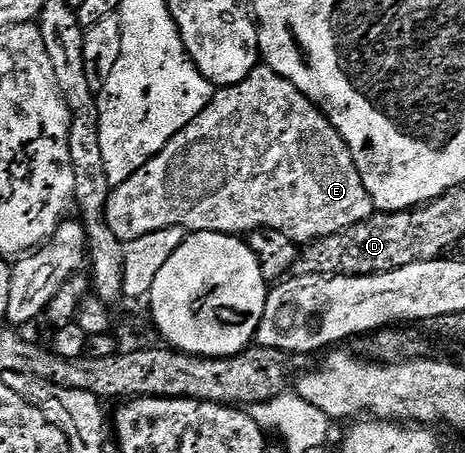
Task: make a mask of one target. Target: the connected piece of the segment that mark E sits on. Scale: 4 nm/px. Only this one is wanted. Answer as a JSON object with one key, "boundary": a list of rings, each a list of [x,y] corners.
{"boundary":[[[259,66],[252,70],[252,74],[248,74],[248,78],[244,78],[244,82],[233,84],[227,88],[218,88],[206,109],[196,118],[192,118],[192,122],[188,122],[182,130],[176,133],[159,153],[155,154],[146,165],[136,170],[122,185],[111,187],[110,197],[106,203],[106,221],[112,234],[116,234],[116,238],[123,242],[169,228],[185,228],[190,234],[196,232],[249,234],[255,232],[257,228],[271,228],[280,230],[280,234],[288,234],[288,238],[293,240],[309,242],[324,238],[328,234],[336,234],[361,220],[367,220],[374,215],[375,211],[368,190],[364,190],[360,170],[356,170],[352,150],[348,150],[348,146],[336,130],[336,126],[332,126],[332,122],[324,115],[321,108],[310,101],[303,92],[296,90],[296,86],[292,86],[292,82],[288,78],[276,74],[276,70]]]}

